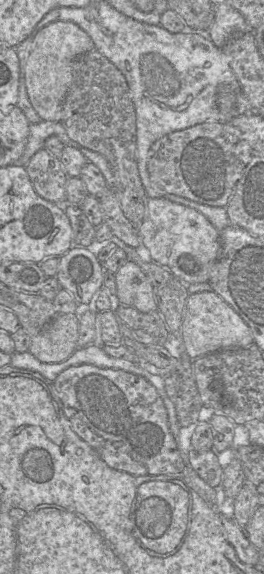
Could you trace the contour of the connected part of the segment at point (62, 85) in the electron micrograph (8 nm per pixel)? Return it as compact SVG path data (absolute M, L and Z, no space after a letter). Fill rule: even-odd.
M54 21L34 35L29 47L24 78L29 100L41 121L60 122L75 62L93 48L95 47L88 34L73 22Z

